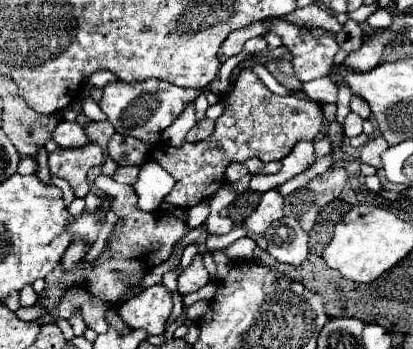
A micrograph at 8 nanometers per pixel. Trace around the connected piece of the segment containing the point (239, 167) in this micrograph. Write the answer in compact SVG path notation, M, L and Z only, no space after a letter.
M231 164L231 166L227 168L227 172L225 172L225 178L227 178L229 182L237 182L237 180L243 178L245 174L249 174L249 172L247 172L247 168L245 168L243 164Z

